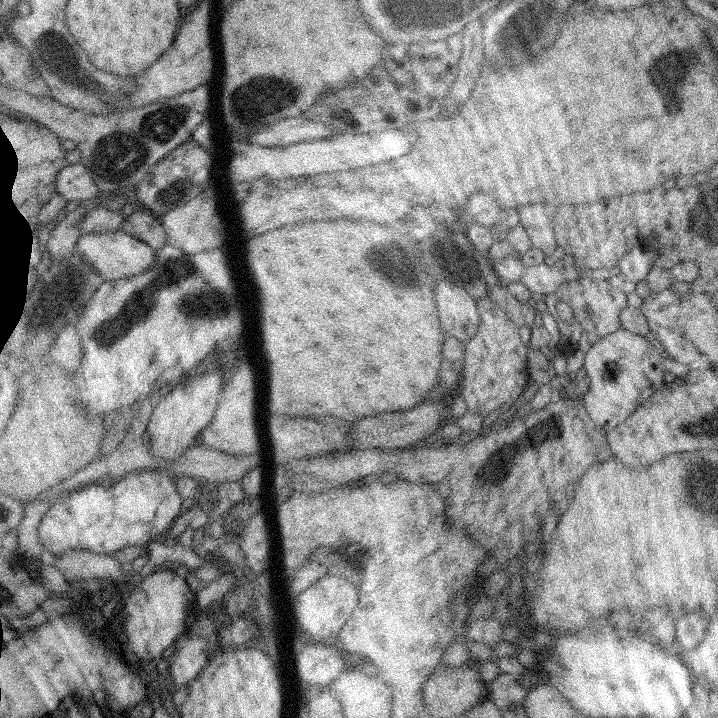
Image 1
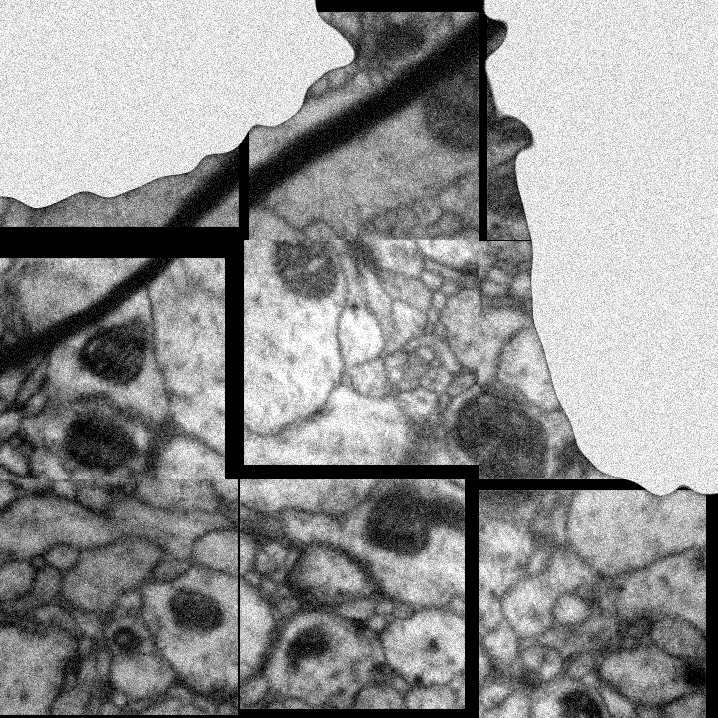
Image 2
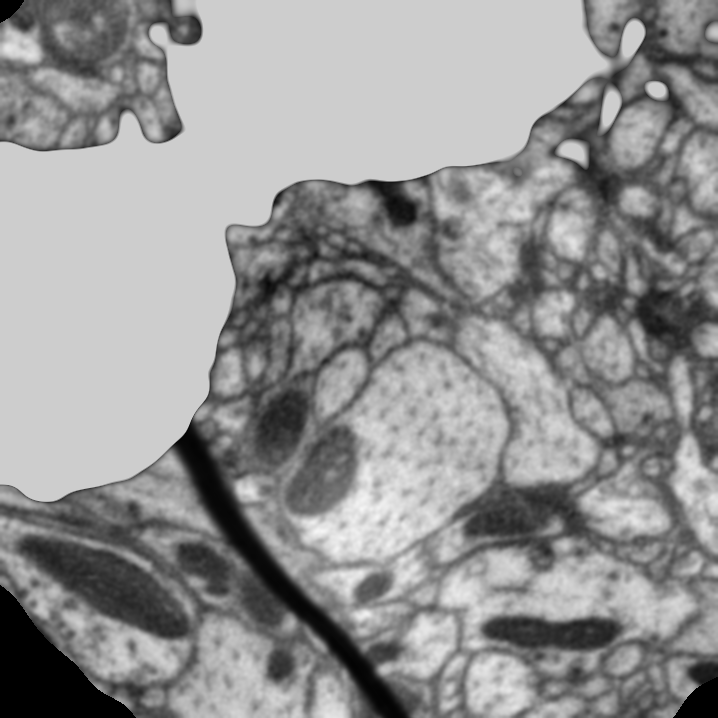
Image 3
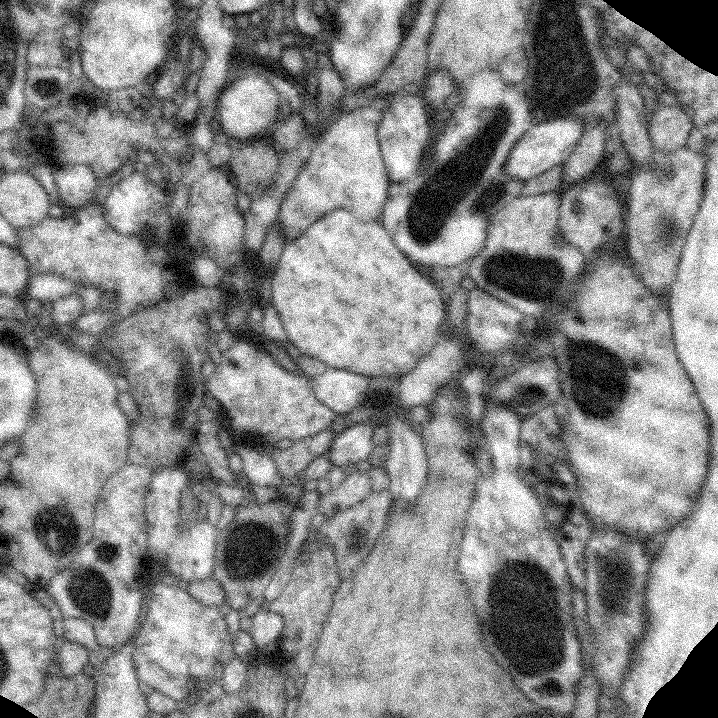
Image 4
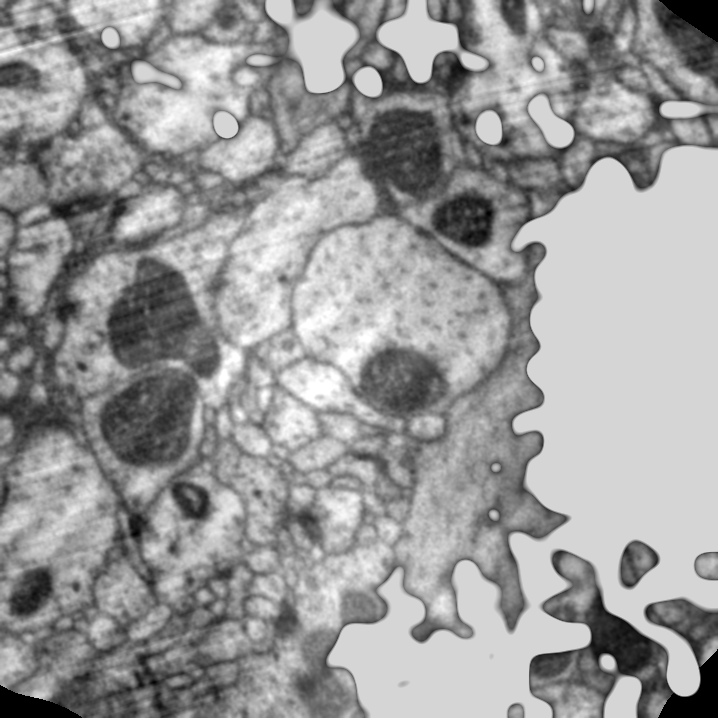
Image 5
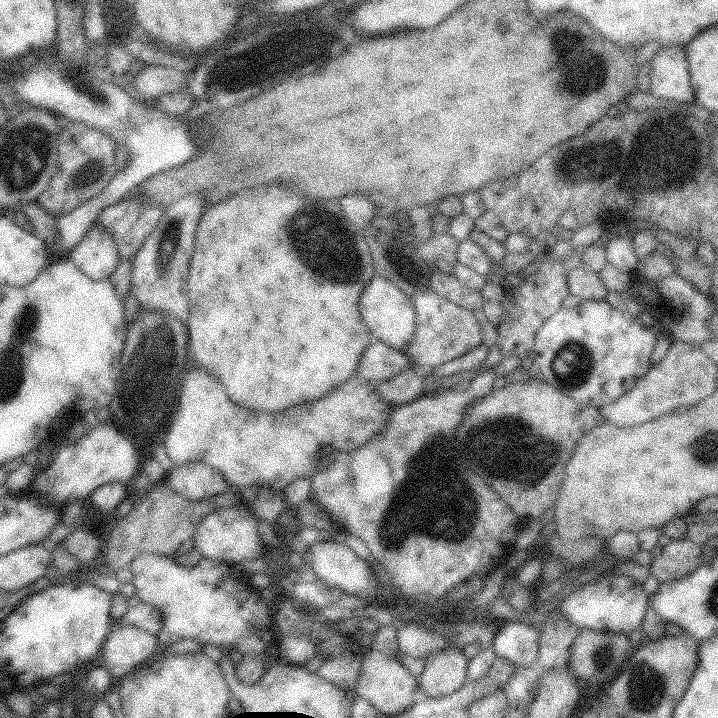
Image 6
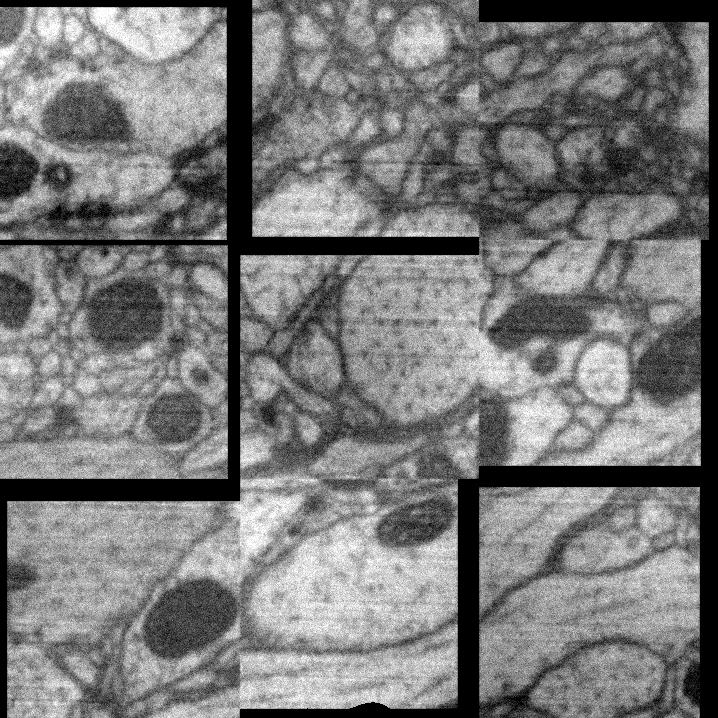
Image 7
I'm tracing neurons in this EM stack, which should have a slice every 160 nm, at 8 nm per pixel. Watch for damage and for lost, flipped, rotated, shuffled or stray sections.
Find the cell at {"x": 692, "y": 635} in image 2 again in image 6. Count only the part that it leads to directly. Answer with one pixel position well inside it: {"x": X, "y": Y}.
{"x": 678, "y": 558}

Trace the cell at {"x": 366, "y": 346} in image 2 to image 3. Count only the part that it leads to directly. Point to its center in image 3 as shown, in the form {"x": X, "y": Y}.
{"x": 341, "y": 380}

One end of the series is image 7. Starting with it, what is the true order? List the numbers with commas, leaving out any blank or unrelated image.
7, 4, 1, 3, 6, 5, 2

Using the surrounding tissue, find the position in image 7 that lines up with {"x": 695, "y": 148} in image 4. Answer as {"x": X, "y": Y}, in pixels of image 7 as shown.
{"x": 659, "y": 547}

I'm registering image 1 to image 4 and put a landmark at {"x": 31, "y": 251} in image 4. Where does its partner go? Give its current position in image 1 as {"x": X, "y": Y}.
{"x": 415, "y": 667}

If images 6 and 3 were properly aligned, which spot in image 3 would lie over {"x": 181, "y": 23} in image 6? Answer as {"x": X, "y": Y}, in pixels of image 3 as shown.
{"x": 262, "y": 696}

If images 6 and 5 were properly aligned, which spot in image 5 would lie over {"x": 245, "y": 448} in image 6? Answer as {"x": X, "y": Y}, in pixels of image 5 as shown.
{"x": 307, "y": 204}

